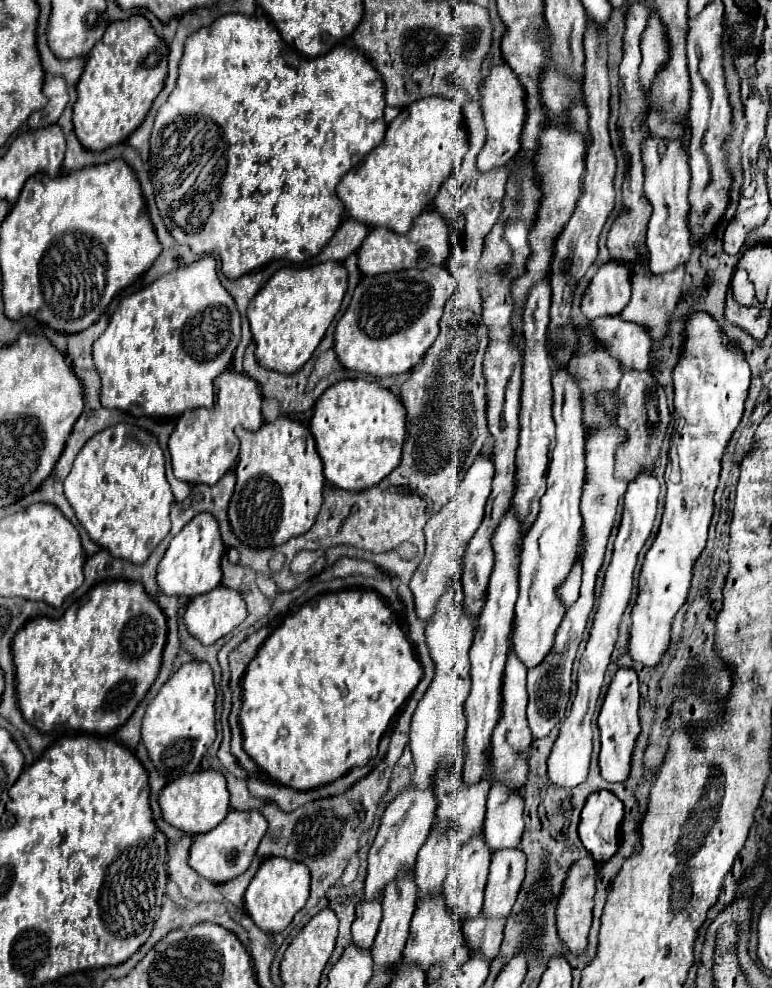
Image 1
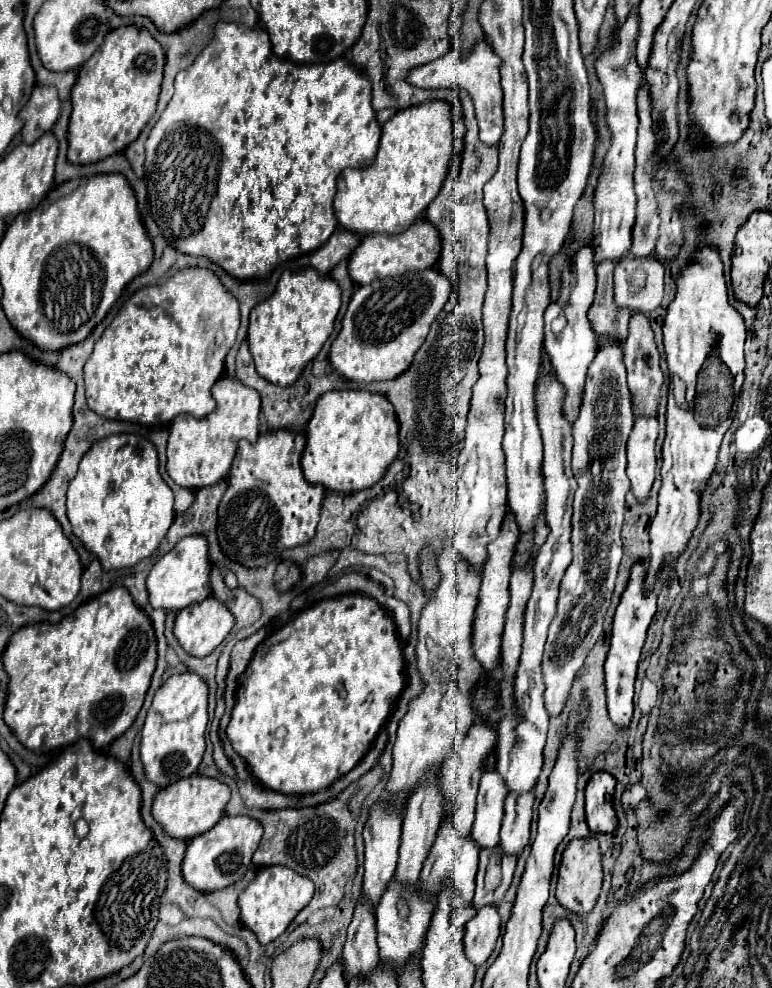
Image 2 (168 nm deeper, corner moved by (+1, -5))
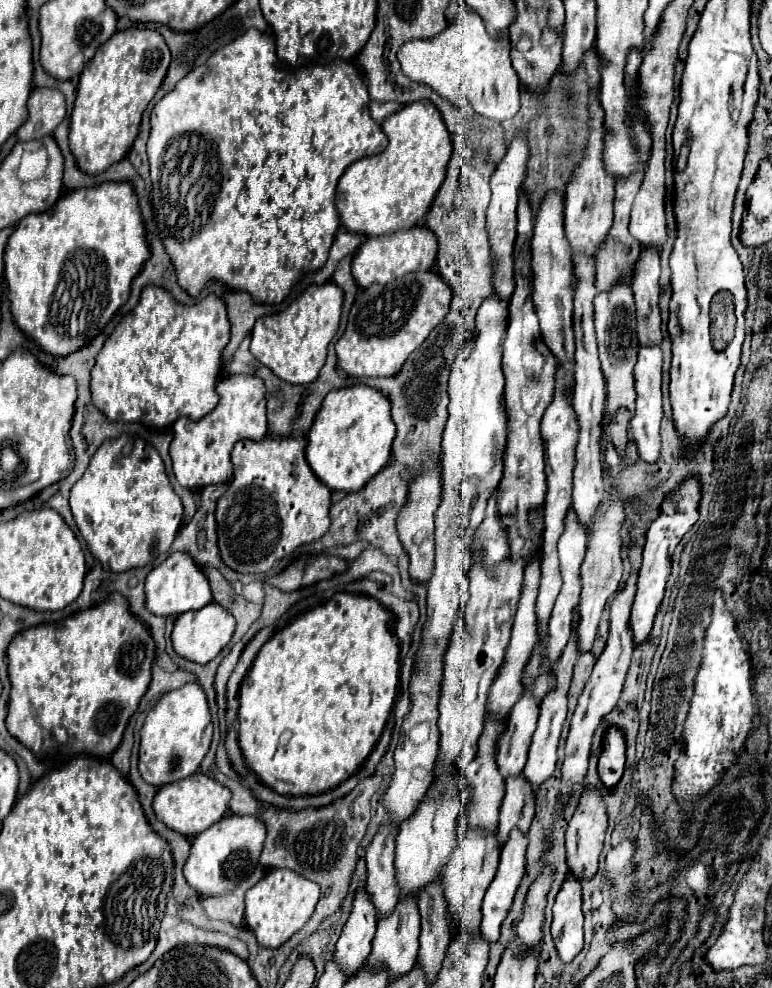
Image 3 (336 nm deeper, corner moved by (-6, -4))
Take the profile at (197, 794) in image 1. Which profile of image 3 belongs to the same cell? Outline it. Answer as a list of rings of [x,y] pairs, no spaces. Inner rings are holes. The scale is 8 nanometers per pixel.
[[[195,772],[185,780],[173,782],[173,784],[165,784],[163,788],[157,790],[155,794],[155,814],[159,816],[159,820],[163,820],[163,824],[167,824],[167,828],[183,834],[183,836],[195,836],[199,832],[203,832],[205,828],[209,828],[211,824],[219,822],[229,808],[229,800],[231,800],[231,792],[229,788],[225,788],[223,784],[219,784],[217,780]]]

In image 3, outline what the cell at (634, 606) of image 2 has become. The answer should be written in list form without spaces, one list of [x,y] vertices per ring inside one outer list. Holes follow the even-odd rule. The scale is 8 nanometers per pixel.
[[[689,474],[685,480],[681,480],[675,490],[667,494],[667,498],[661,504],[659,516],[651,522],[649,532],[647,532],[647,544],[643,550],[643,566],[641,574],[637,580],[637,594],[635,594],[635,604],[631,612],[631,630],[635,634],[635,644],[643,642],[653,626],[659,602],[665,592],[665,582],[671,572],[671,556],[675,546],[681,542],[685,532],[699,520],[699,502],[701,502],[701,478],[697,474]]]

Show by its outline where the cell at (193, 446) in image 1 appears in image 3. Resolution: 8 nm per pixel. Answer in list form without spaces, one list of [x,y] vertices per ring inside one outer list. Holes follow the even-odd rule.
[[[255,374],[227,376],[217,382],[219,404],[213,412],[201,420],[191,420],[181,416],[173,424],[173,442],[169,448],[173,460],[173,472],[181,486],[191,490],[201,490],[209,484],[229,484],[233,476],[231,450],[237,440],[263,440],[267,434],[265,418],[265,386]]]

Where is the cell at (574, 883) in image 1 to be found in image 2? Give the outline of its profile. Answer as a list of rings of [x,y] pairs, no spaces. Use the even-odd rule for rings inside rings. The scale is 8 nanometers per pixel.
[[[596,837],[570,841],[562,855],[560,873],[558,873],[558,889],[556,889],[558,903],[572,915],[586,919],[598,901],[600,887],[602,887],[602,863],[600,863],[600,849]]]

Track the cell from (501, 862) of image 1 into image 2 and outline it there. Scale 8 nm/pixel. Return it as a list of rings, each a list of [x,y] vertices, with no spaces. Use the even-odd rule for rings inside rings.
[[[534,791],[522,795],[522,797],[506,797],[504,807],[504,819],[500,829],[500,849],[502,855],[508,857],[520,857],[524,847],[530,841],[530,821],[532,821],[532,803],[534,803]]]

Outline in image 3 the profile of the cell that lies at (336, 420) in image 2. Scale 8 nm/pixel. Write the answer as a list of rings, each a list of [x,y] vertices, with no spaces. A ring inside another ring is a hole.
[[[357,384],[327,394],[309,430],[305,456],[315,476],[327,484],[329,490],[357,492],[385,468],[391,456],[393,438],[395,424],[391,420],[391,402],[379,390]]]

